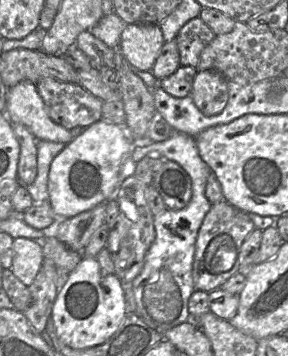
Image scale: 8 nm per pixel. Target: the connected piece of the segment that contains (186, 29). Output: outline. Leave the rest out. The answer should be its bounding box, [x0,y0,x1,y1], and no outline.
[178,17,214,68]

